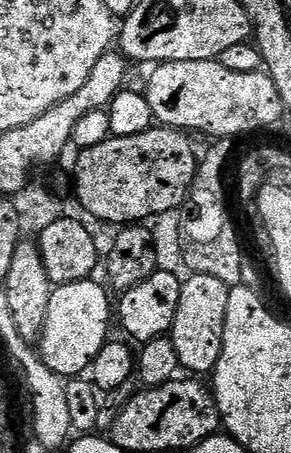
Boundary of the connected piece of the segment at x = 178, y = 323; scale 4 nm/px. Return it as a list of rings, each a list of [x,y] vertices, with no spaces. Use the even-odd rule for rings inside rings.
[[[192,274],[187,278],[189,280],[182,283],[182,298],[178,298],[178,314],[174,314],[170,338],[174,342],[174,350],[178,350],[178,362],[185,373],[211,373],[222,354],[229,285],[213,276]]]

